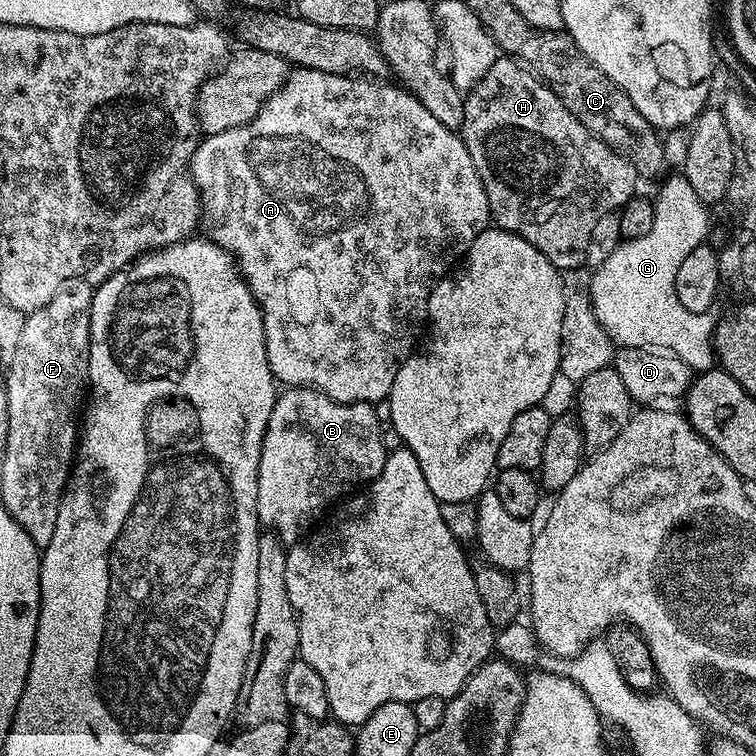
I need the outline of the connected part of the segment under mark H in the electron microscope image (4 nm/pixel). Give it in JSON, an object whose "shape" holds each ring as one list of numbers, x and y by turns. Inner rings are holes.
{"shape":[[515,58,497,59,463,99,465,121,462,122,458,132,464,141,470,158,474,162,474,170,478,170,478,178,482,178,491,223,510,234,518,234,522,238,526,238,526,242,530,242,530,246,537,248,557,270,581,267,586,258,586,246,590,242,590,233,593,232,595,224,601,218,606,218,606,214,619,213,622,205,630,197,637,195,636,183,638,183,638,177,634,166,629,160,619,156,613,148,606,146,606,142,599,140,586,126,582,126,582,122,578,122,578,118,574,118,574,114,570,114,570,110,566,110,566,106,557,98,556,93,531,68,521,64]]}

